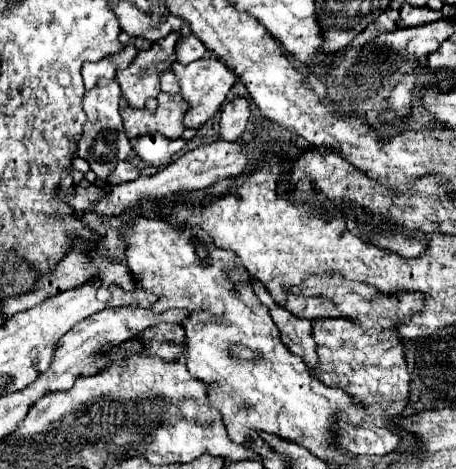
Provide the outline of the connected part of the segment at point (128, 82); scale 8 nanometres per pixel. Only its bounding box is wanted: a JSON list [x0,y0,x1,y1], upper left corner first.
[117,32,179,108]

